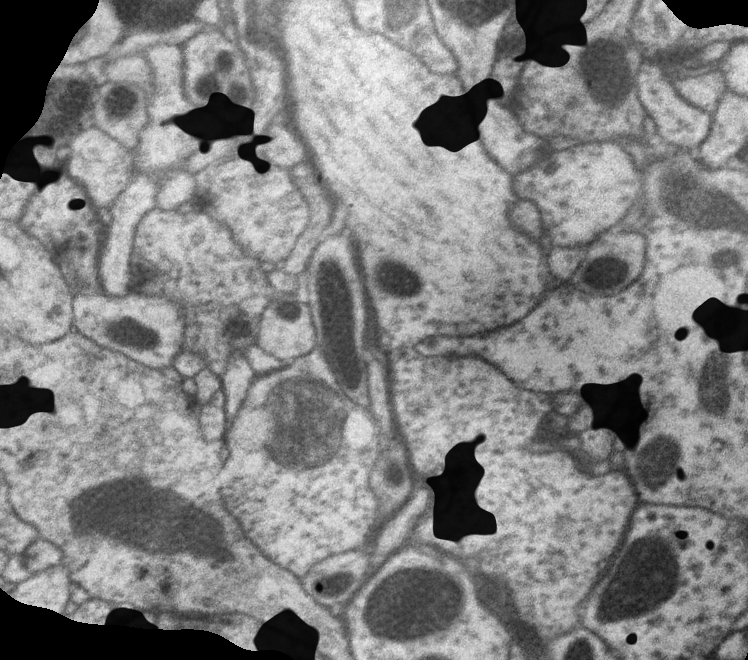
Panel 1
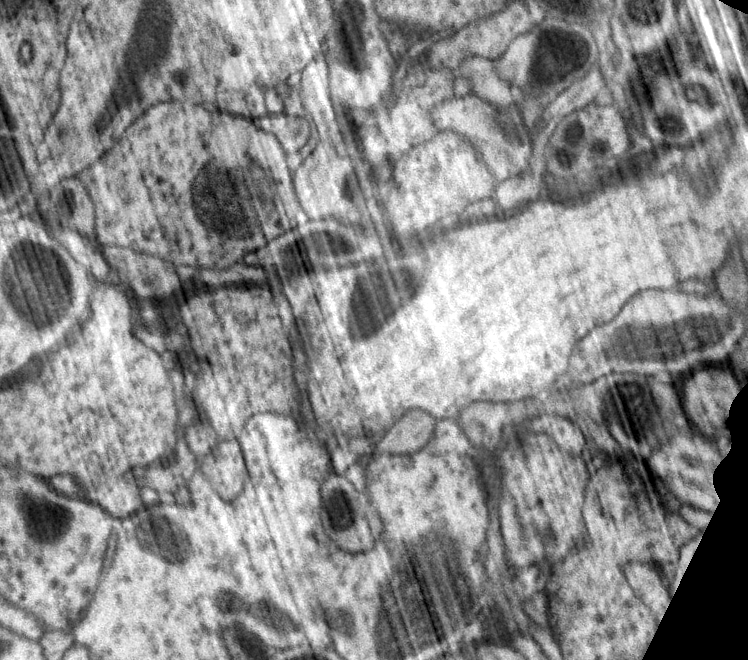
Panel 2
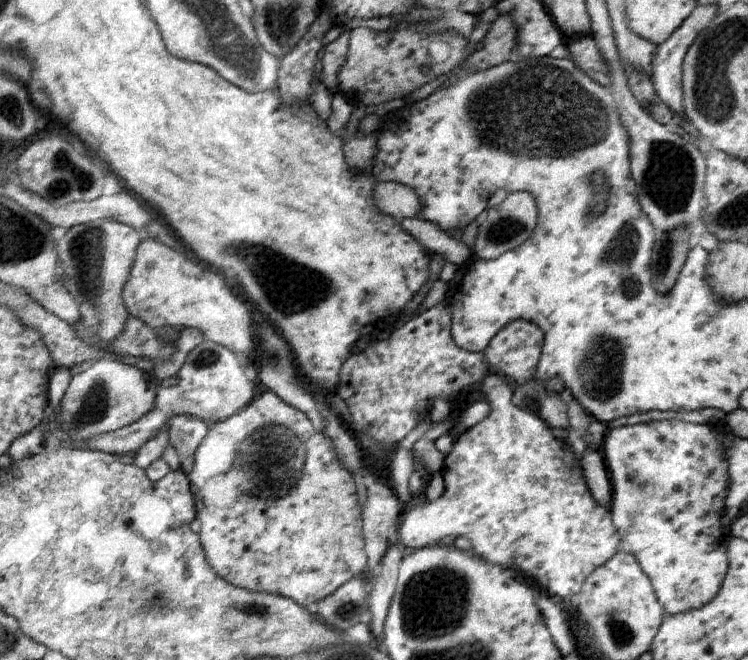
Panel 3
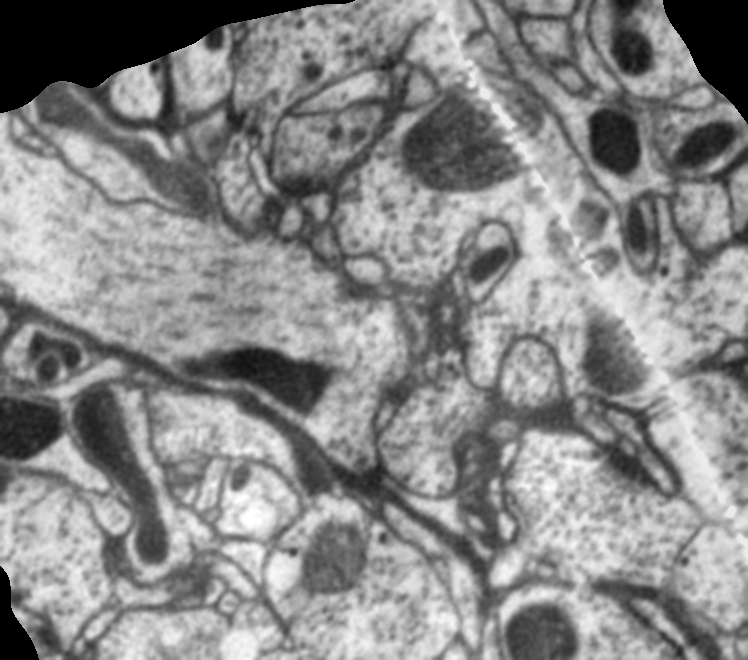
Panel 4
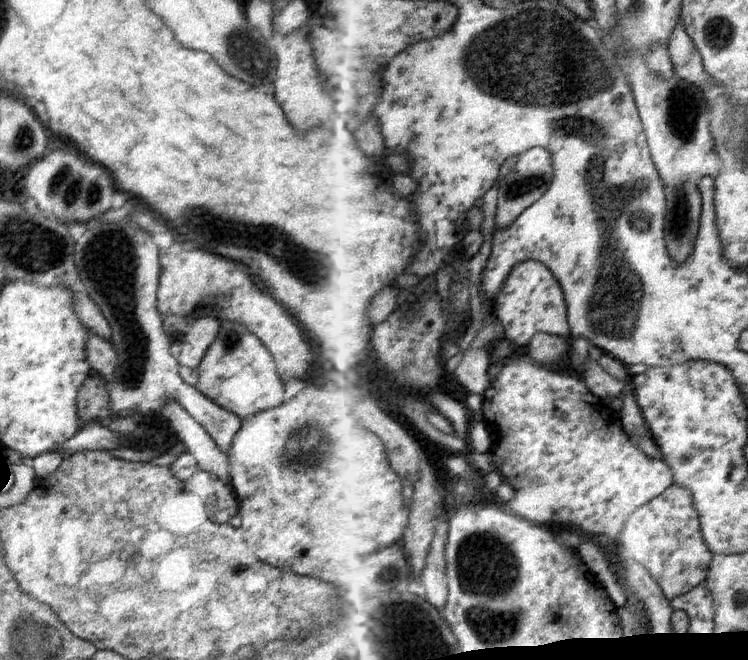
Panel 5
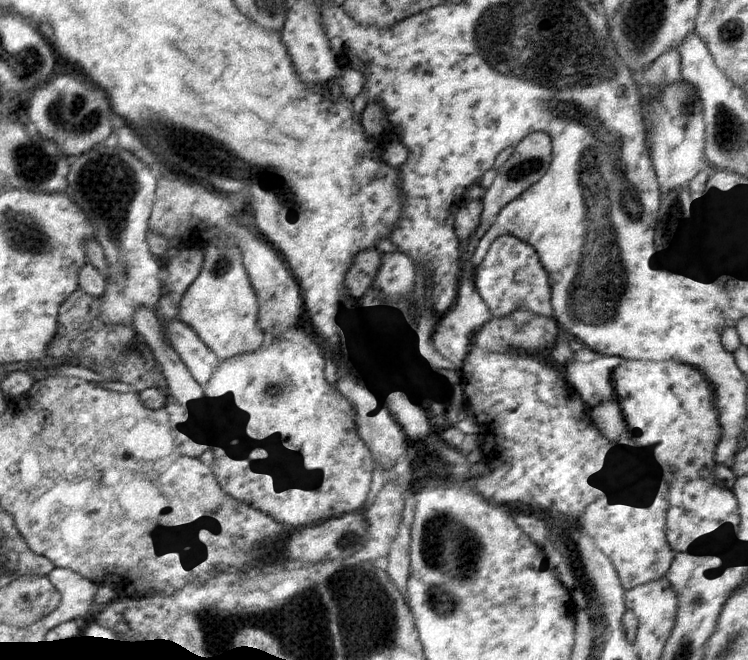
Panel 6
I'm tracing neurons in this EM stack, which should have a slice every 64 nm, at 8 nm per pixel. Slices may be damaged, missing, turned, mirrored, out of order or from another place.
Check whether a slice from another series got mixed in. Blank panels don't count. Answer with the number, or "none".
none

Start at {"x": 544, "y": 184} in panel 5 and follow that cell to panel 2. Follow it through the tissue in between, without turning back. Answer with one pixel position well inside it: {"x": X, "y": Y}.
{"x": 342, "y": 516}

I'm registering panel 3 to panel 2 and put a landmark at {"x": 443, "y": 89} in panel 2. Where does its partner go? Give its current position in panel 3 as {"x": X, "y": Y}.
{"x": 80, "y": 320}

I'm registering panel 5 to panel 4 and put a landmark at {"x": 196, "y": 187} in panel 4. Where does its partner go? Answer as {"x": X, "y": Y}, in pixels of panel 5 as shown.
{"x": 260, "y": 54}

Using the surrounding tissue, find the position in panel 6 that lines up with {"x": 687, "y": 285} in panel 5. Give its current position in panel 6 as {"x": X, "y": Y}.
{"x": 676, "y": 282}

